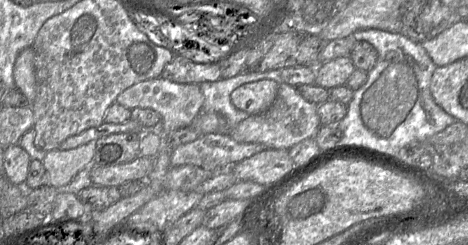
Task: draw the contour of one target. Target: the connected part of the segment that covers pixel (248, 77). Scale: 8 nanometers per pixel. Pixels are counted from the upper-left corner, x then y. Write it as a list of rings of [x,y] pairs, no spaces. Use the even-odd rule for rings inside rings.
[[[281,69],[269,70],[265,72],[244,71],[228,79],[220,79],[213,82],[203,82],[199,84],[204,96],[202,112],[215,112],[222,114],[228,122],[228,134],[241,121],[248,118],[250,114],[236,108],[231,101],[231,93],[237,87],[262,79],[276,81],[279,85]]]

